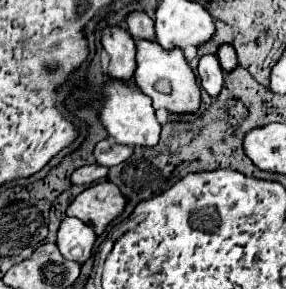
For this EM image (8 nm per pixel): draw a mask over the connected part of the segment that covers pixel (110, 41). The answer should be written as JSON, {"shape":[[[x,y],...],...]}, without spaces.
{"shape":[[[105,26],[101,30],[101,44],[111,56],[109,74],[119,80],[133,80],[135,72],[135,40],[119,26]]]}

